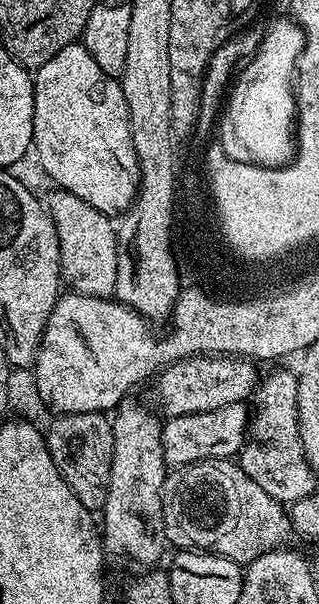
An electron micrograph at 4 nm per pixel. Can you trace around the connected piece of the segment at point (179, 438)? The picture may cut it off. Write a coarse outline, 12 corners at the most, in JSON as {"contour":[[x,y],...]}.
{"contour":[[242,402],[167,418],[171,468],[234,459],[247,439]]}

